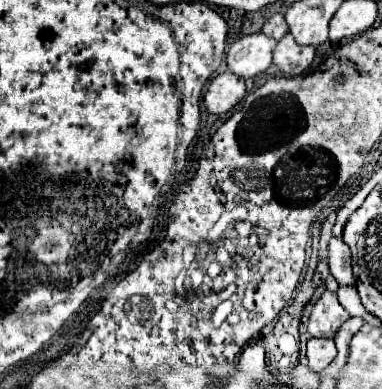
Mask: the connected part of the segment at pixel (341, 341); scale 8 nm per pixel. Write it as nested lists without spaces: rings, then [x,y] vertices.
[[[350,317],[350,319],[338,329],[338,333],[336,333],[336,337],[334,337],[336,347],[338,347],[338,355],[336,355],[336,359],[334,359],[334,361],[330,363],[330,367],[328,367],[330,373],[338,373],[338,371],[348,363],[348,345],[350,345],[352,337],[360,331],[362,325],[364,325],[364,321],[362,321],[360,317]]]

